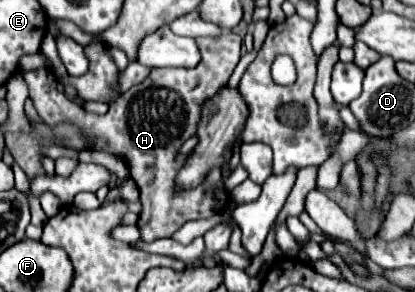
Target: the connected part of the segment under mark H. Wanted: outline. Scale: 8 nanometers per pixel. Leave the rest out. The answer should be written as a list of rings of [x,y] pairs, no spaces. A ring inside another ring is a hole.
[[[226,30],[218,38],[198,38],[196,44],[202,52],[202,60],[196,68],[154,68],[142,84],[132,86],[114,104],[110,104],[106,114],[94,114],[84,110],[82,104],[70,102],[64,92],[56,90],[56,76],[46,68],[36,68],[24,74],[30,88],[30,100],[48,126],[58,124],[60,120],[70,120],[86,132],[96,150],[106,150],[132,166],[132,180],[140,190],[142,202],[142,212],[136,226],[144,242],[172,236],[190,220],[210,218],[228,202],[228,194],[220,182],[220,168],[214,168],[206,182],[196,190],[176,192],[174,188],[174,178],[182,166],[182,162],[176,160],[176,152],[184,140],[194,136],[202,102],[214,96],[218,88],[226,86],[228,78],[232,76],[240,60],[242,38],[232,30]],[[208,184],[218,184],[218,192],[208,194]]]

